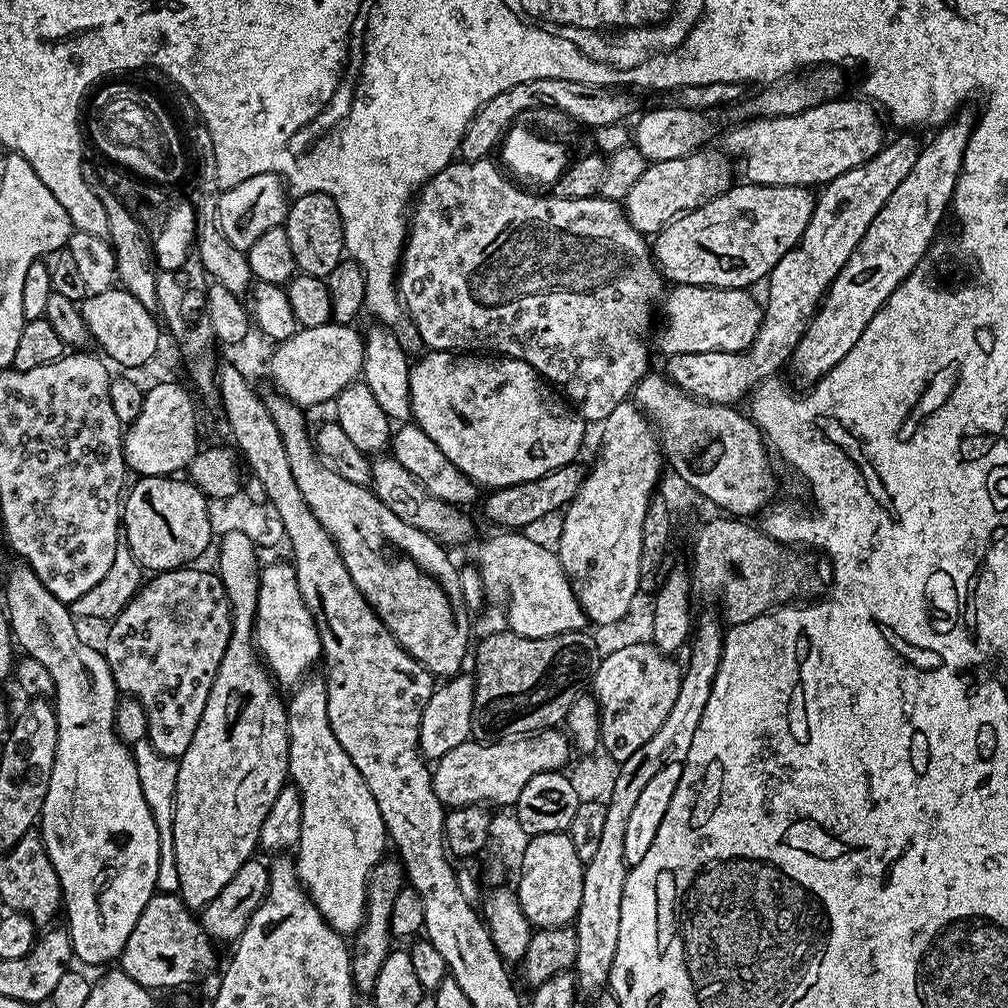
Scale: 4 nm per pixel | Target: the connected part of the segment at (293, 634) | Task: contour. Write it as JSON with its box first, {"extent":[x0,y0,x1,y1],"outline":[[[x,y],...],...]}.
{"extent":[256,563,321,686],"outline":[[[265,563],[260,570],[256,611],[256,651],[260,653],[277,685],[295,686],[309,675],[312,663],[321,659],[320,635],[316,619],[298,590],[296,569],[291,563]]]}

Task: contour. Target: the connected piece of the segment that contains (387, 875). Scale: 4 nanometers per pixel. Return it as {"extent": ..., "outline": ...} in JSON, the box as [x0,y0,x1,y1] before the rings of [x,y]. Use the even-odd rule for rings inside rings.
{"extent":[351,858,405,994],"outline":[[[385,858],[376,865],[371,878],[368,879],[368,906],[360,929],[354,934],[356,945],[351,945],[352,982],[355,991],[360,994],[371,994],[374,982],[378,978],[378,970],[382,970],[382,962],[386,962],[388,953],[393,951],[394,937],[390,930],[390,910],[394,910],[394,900],[398,898],[400,889],[405,887],[404,869],[396,858]]]}

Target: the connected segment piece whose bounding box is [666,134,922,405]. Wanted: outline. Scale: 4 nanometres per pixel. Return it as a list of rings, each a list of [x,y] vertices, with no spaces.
[[[900,134],[896,141],[885,143],[874,158],[862,166],[838,174],[829,184],[823,185],[816,196],[814,214],[810,214],[810,226],[802,234],[799,244],[787,252],[775,264],[766,277],[768,301],[763,301],[764,317],[758,334],[749,348],[743,352],[707,352],[706,354],[674,354],[667,357],[666,375],[673,384],[695,396],[709,400],[711,404],[735,405],[749,395],[763,380],[777,375],[780,367],[792,359],[794,350],[808,329],[808,322],[816,314],[821,300],[834,278],[850,262],[854,246],[862,242],[874,214],[886,206],[886,198],[910,174],[922,147],[912,134]]]

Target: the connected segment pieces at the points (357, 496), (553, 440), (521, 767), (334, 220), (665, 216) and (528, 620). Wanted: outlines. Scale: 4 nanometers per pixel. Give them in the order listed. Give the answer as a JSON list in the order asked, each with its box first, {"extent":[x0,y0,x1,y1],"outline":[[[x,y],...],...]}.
[{"extent":[266,394,470,678],"outline":[[[279,394],[267,397],[266,403],[270,418],[274,418],[274,426],[278,426],[278,434],[282,434],[282,446],[286,446],[286,459],[290,461],[294,482],[298,482],[298,490],[302,490],[302,498],[306,498],[306,506],[310,506],[314,518],[322,522],[322,526],[338,546],[342,562],[346,562],[346,570],[350,570],[350,578],[354,578],[354,586],[358,586],[360,593],[368,600],[368,605],[380,615],[380,621],[390,630],[390,634],[394,634],[396,641],[433,677],[451,678],[461,675],[464,655],[467,652],[469,655],[470,652],[470,613],[462,602],[457,565],[452,565],[451,558],[444,553],[445,545],[409,523],[402,522],[389,506],[376,497],[371,487],[363,488],[354,482],[346,482],[342,474],[325,464],[316,452],[310,428],[308,432],[305,409]]]},{"extent":[408,350,586,490],"outline":[[[435,350],[425,351],[419,359],[420,358],[421,360],[418,361],[417,364],[415,361],[408,369],[408,373],[410,374],[410,394],[412,395],[411,419],[438,444],[438,449],[442,450],[443,454],[449,456],[449,460],[457,466],[458,470],[460,470],[466,478],[472,480],[476,485],[479,485],[481,489],[495,490],[497,488],[509,488],[515,484],[530,482],[534,478],[542,478],[542,474],[550,474],[550,470],[558,470],[558,466],[571,464],[580,456],[578,454],[580,447],[584,444],[584,427],[586,427],[584,417],[569,407],[569,405],[549,387],[544,377],[536,373],[526,362],[516,360],[513,356],[501,356],[499,354],[457,354],[455,351],[437,352]]]},{"extent":[431,728,573,809],"outline":[[[556,728],[491,742],[470,738],[462,746],[454,746],[450,754],[435,761],[431,769],[434,794],[438,794],[438,798],[449,809],[465,808],[471,804],[512,806],[534,774],[561,771],[568,755],[573,755],[573,752],[569,737]]]},{"extent":[282,192,345,278],"outline":[[[307,192],[296,196],[288,205],[288,217],[282,226],[286,230],[294,262],[303,275],[327,278],[330,270],[334,270],[334,266],[345,259],[342,214],[338,214],[334,198],[330,198],[325,192]]]},{"extent":[622,150,733,234],"outline":[[[697,150],[690,156],[649,163],[642,178],[638,178],[634,186],[630,186],[622,202],[624,215],[634,226],[634,230],[645,234],[655,234],[677,216],[710,202],[715,196],[720,196],[727,188],[732,187],[733,161],[723,151],[708,151]]]},{"extent":[470,530,586,638],"outline":[[[504,530],[496,535],[500,536],[482,541],[473,550],[470,560],[482,574],[485,593],[508,595],[507,627],[526,638],[581,631],[586,624],[584,607],[579,604],[562,570],[559,555],[516,530]]]}]

